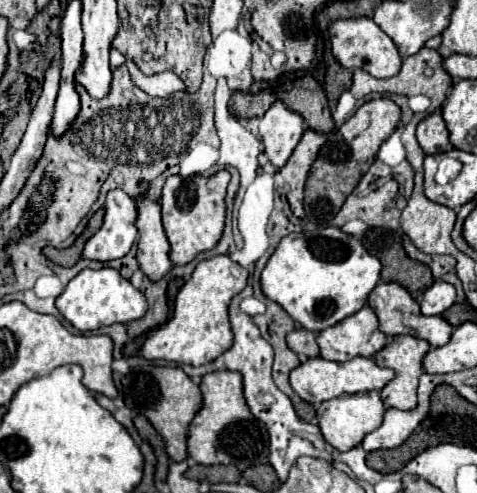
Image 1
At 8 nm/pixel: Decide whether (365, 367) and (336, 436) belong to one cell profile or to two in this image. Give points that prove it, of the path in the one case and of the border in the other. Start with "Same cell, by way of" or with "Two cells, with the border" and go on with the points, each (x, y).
Two cells, with the border (316, 406), (318, 406), (321, 402), (324, 402), (325, 400), (337, 398), (337, 396), (358, 394), (361, 392), (370, 391), (380, 392)

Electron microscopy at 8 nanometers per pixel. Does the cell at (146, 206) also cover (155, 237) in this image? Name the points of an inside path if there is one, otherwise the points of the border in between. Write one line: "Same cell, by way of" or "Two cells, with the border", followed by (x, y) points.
Same cell, by way of (147, 222)

